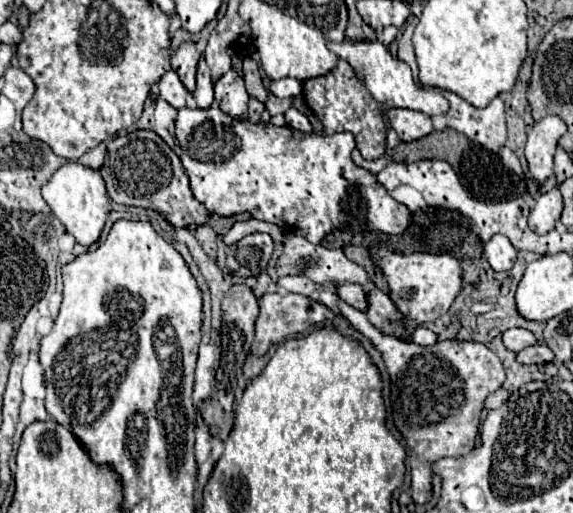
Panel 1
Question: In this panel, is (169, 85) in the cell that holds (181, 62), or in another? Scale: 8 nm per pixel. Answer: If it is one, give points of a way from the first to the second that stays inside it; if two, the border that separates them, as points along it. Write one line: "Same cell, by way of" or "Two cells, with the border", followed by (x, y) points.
Two cells, with the border (170, 68), (173, 68), (173, 71), (177, 73), (179, 79), (181, 80), (181, 83), (189, 92), (189, 96)

